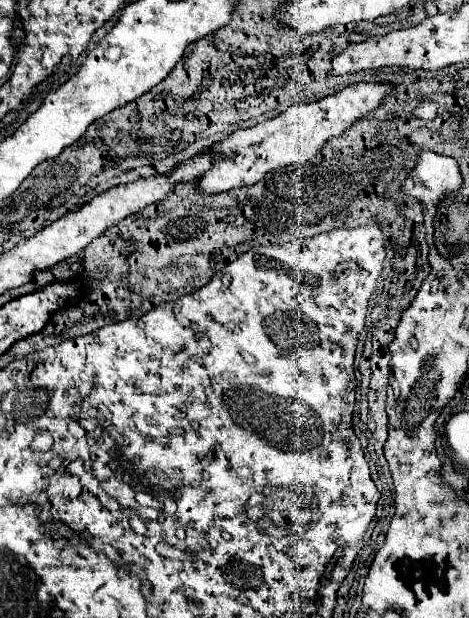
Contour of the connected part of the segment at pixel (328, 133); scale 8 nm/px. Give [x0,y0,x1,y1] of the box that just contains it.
[196,84,394,194]

